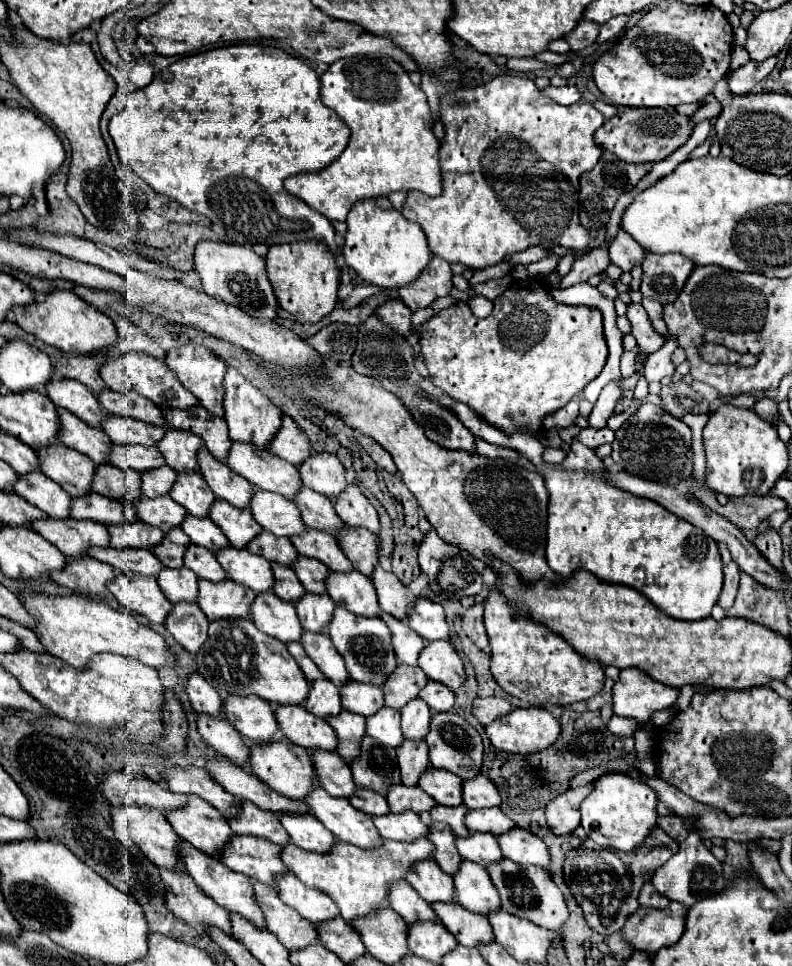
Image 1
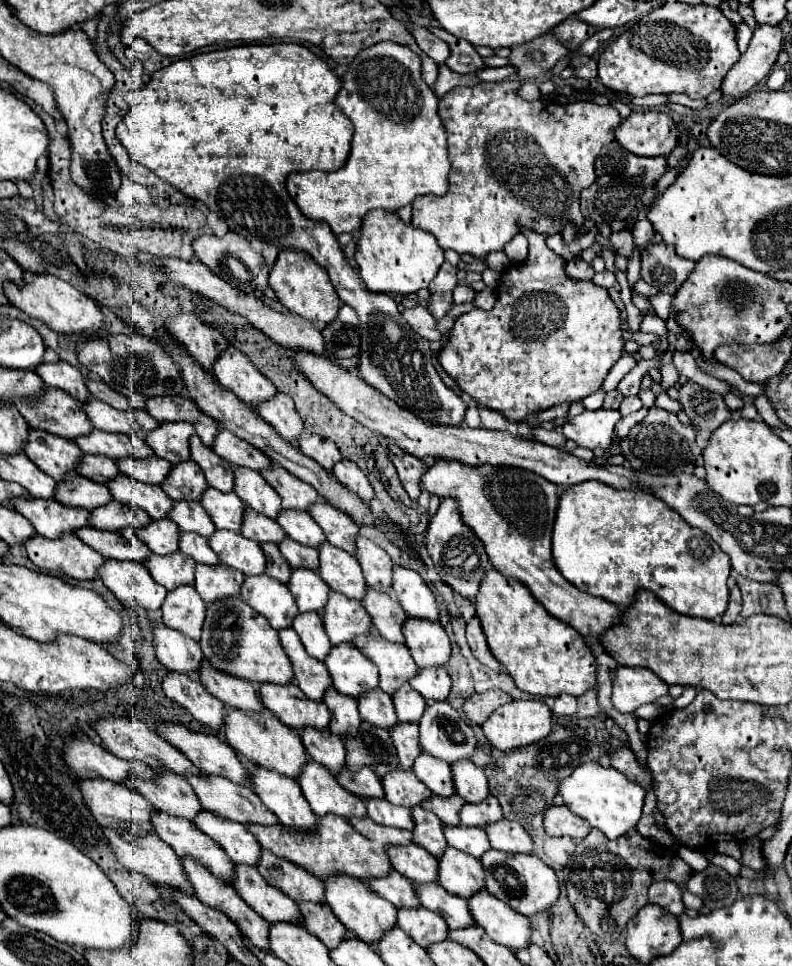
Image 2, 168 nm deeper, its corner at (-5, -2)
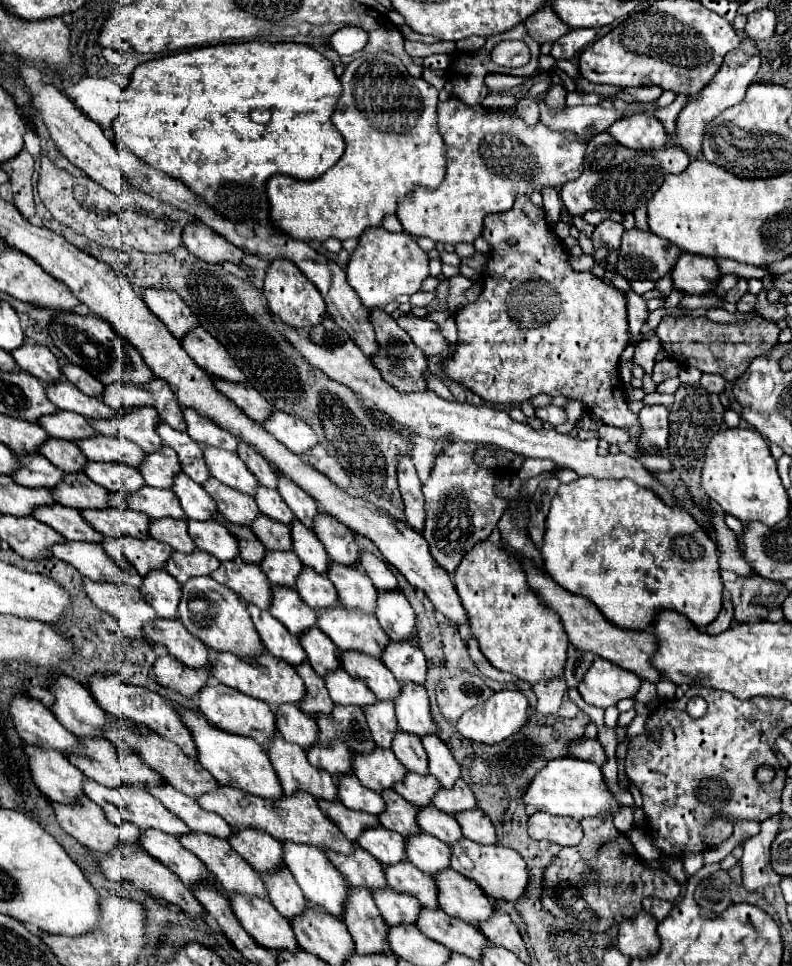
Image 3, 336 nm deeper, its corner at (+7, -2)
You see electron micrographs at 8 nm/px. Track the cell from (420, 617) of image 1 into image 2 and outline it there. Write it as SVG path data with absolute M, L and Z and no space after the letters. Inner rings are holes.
M393 566L393 594L397 596L407 616L439 622L439 608L435 596L415 570Z

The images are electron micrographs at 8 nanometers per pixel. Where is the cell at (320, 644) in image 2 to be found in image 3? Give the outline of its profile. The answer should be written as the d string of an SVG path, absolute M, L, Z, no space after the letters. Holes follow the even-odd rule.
M273 588L273 604L269 606L269 612L297 636L315 626L317 620L313 608L301 600L295 588Z

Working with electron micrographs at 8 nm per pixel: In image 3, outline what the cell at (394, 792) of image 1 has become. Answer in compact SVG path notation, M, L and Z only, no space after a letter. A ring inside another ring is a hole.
M375 748L365 756L353 754L353 772L357 774L363 786L375 792L391 788L395 782L401 782L407 774L405 766L393 756L393 750L383 748Z

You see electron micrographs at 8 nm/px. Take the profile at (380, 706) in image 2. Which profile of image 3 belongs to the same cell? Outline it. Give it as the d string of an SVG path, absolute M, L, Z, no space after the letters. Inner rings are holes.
M337 668L337 672L329 672L329 676L325 676L325 686L331 700L337 704L355 704L363 708L377 700L373 692L369 692L365 682L349 676L343 668Z

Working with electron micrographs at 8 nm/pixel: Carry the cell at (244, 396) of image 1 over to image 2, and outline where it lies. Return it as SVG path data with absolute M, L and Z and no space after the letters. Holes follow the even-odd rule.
M229 346L213 364L213 374L221 388L231 390L239 400L255 410L257 404L271 400L277 394L277 388L233 346Z

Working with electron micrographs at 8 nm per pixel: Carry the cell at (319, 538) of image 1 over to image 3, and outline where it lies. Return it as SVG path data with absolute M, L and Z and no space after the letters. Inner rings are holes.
M261 484L255 488L255 502L259 506L259 510L269 516L271 520L283 522L283 524L291 524L293 522L293 512L289 510L289 506L285 504L285 500L281 500L281 494L275 488L261 488Z

